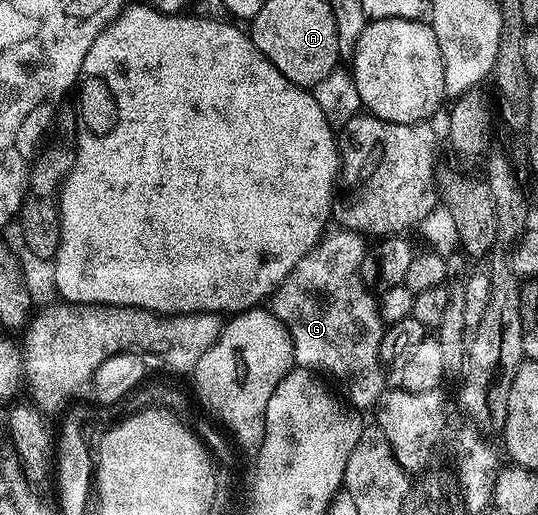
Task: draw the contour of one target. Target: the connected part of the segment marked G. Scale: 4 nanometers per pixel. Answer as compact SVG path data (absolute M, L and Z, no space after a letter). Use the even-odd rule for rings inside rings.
M327 231L318 245L308 254L304 254L300 262L296 262L288 278L284 278L273 296L269 297L268 308L276 318L280 318L280 322L284 322L292 338L295 365L307 370L317 370L319 373L327 372L322 373L327 377L335 376L346 387L345 399L353 407L359 410L373 409L382 393L387 391L388 383L386 384L386 376L382 373L383 362L378 357L384 331L382 315L378 312L375 293L366 288L361 280L361 262L366 256L368 244L363 233L337 231Z

